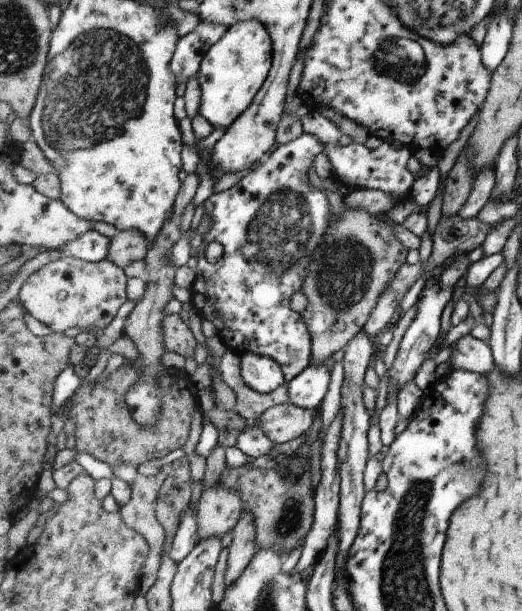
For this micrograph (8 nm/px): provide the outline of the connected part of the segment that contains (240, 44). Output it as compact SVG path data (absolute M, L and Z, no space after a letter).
M261 20L233 24L225 37L204 57L197 79L200 84L200 115L212 127L227 128L250 108L273 67L273 38Z

